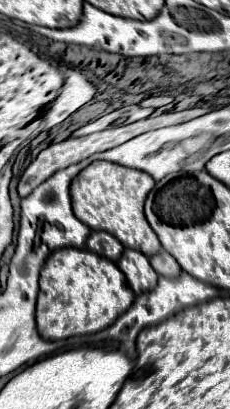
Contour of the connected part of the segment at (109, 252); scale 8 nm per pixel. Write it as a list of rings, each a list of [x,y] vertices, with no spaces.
[[[91,231],[89,239],[87,239],[87,249],[95,251],[97,255],[103,255],[111,261],[117,261],[123,251],[123,245],[107,231]]]

